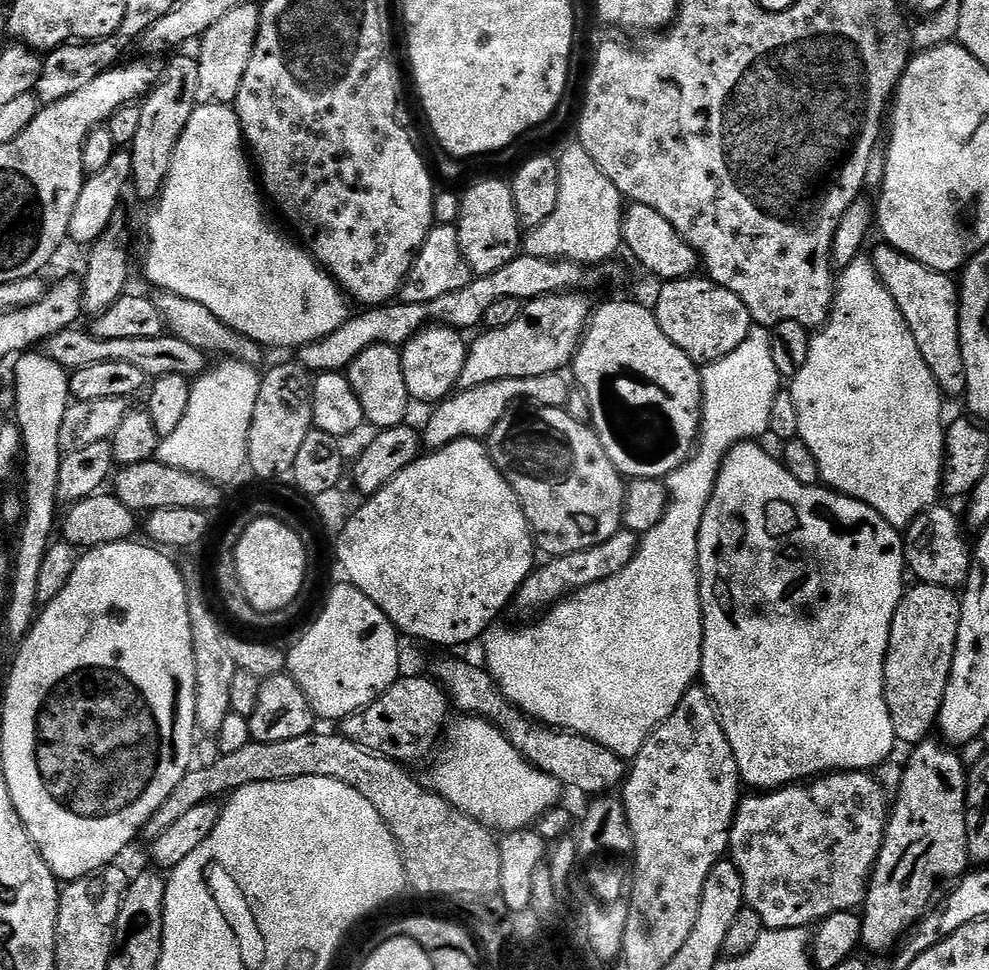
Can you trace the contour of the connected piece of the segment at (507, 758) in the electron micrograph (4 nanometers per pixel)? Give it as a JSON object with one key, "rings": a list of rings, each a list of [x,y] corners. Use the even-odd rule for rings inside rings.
{"rings":[[[464,716],[454,724],[447,729],[448,745],[439,749],[440,761],[436,764],[434,791],[446,803],[453,804],[459,812],[465,812],[485,828],[500,834],[535,825],[549,808],[555,808],[561,803],[562,785],[553,776],[538,770],[530,761],[525,760],[524,755],[514,750],[512,743],[489,720]]]}

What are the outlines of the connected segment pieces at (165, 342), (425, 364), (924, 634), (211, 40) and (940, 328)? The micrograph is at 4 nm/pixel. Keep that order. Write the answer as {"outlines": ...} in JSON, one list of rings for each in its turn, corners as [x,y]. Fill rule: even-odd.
{"outlines":[[[[73,326],[54,334],[42,345],[45,356],[49,356],[58,366],[67,368],[69,373],[76,372],[82,366],[94,366],[98,362],[126,362],[129,366],[138,366],[146,378],[178,374],[195,378],[203,376],[209,367],[209,357],[205,351],[196,346],[190,346],[171,334],[165,334],[158,338],[98,338],[92,335],[91,331],[80,329],[80,326]]],[[[429,326],[404,345],[400,354],[402,374],[406,374],[406,390],[413,401],[421,400],[427,406],[435,406],[457,391],[469,350],[466,340],[464,344],[460,336],[463,335],[455,328]]],[[[913,583],[900,599],[884,663],[884,697],[901,745],[915,746],[933,735],[950,678],[960,625],[961,597],[941,585]]],[[[249,2],[246,6],[238,6],[226,14],[226,18],[214,22],[210,30],[205,32],[199,41],[198,51],[198,98],[197,105],[226,104],[235,105],[236,95],[242,86],[242,78],[246,74],[246,66],[250,66],[252,51],[256,45],[256,35],[260,29],[260,8]]],[[[877,244],[877,248],[870,252],[876,277],[886,290],[890,290],[890,298],[898,302],[898,310],[902,310],[902,318],[906,318],[906,326],[910,326],[910,334],[914,334],[914,342],[918,342],[918,350],[922,350],[926,366],[930,366],[930,374],[934,374],[945,397],[963,397],[966,370],[962,370],[960,290],[957,281],[947,272],[927,268],[922,262],[902,255],[889,244]]]]}

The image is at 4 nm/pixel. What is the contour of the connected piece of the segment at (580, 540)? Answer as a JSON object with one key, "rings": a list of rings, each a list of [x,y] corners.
{"rings":[[[564,408],[532,411],[502,417],[486,437],[486,447],[522,506],[537,549],[549,557],[565,556],[614,538],[624,523],[626,480],[610,462],[595,428],[574,422]]]}

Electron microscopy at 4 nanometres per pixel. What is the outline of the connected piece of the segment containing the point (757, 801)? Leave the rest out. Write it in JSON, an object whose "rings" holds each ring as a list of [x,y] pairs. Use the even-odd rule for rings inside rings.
{"rings":[[[871,771],[866,772],[833,772],[821,775],[811,782],[797,782],[787,788],[777,788],[775,792],[756,792],[745,795],[736,808],[736,817],[730,830],[728,839],[728,852],[733,866],[738,870],[744,891],[744,903],[758,918],[762,918],[765,929],[790,930],[791,928],[807,929],[815,926],[830,914],[851,912],[859,909],[868,892],[868,881],[872,879],[872,870],[880,853],[884,841],[884,830],[890,815],[890,804],[884,798],[885,785]]]}

